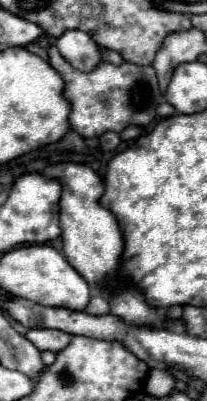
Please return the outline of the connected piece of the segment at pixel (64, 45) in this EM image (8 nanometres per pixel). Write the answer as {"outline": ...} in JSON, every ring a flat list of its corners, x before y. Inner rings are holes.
{"outline":[[65,31,59,39,55,39,55,43,63,59,67,59,67,63,71,63,79,71,91,71,97,63,101,63,101,47,85,31]]}

